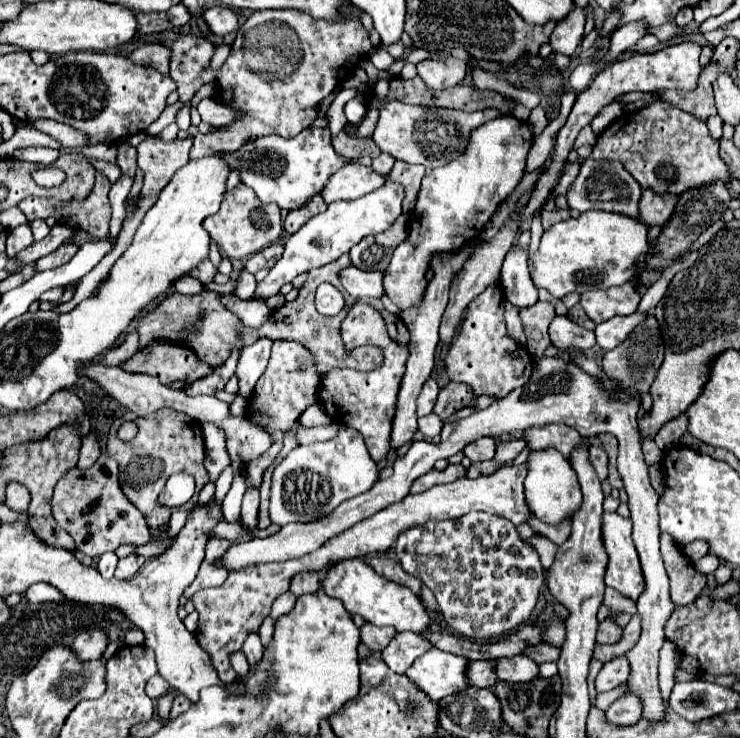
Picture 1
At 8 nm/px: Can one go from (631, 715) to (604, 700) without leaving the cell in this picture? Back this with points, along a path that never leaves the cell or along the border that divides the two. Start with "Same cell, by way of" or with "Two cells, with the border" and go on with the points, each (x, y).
Two cells, with the border (604, 712), (618, 698), (621, 698), (626, 692), (630, 691)

